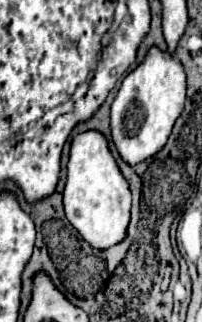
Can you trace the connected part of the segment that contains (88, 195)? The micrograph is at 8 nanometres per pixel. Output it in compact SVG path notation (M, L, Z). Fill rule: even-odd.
M91 130L77 134L73 138L71 156L67 164L67 184L63 192L63 204L71 226L93 248L107 250L127 238L127 226L131 220L131 190L103 134Z

